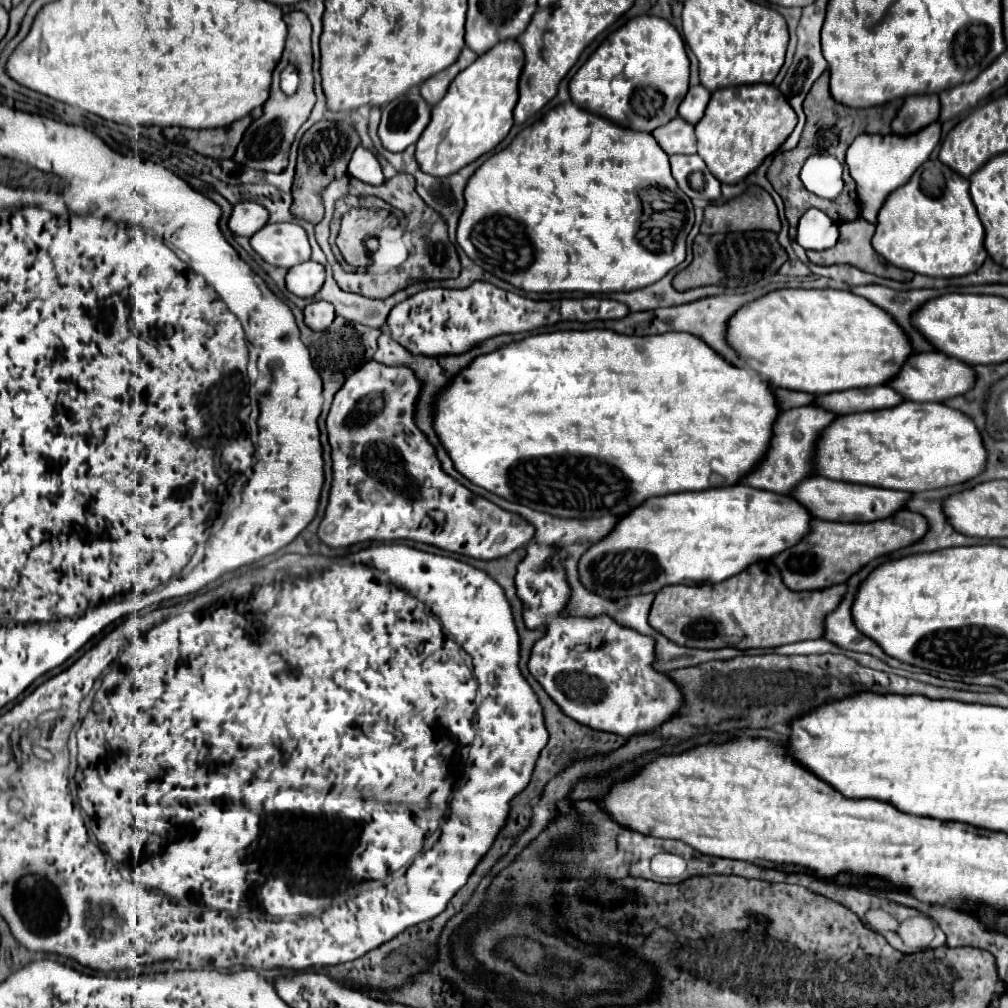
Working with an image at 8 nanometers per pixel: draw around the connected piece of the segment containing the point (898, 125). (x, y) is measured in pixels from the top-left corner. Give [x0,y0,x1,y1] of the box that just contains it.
[892,94,940,134]

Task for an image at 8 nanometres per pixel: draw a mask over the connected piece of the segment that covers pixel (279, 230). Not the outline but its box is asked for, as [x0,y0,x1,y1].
[250,222,310,268]

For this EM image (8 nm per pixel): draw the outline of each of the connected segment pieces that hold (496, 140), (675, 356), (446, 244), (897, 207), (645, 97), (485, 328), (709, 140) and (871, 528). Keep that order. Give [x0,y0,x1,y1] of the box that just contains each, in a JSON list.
[[416,40,524,178],[432,328,778,518],[316,174,460,298],[874,160,984,278],[570,16,690,132],[386,282,628,356],[696,84,796,184],[772,510,928,590]]

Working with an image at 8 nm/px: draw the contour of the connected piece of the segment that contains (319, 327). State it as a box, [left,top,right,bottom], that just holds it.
[304,302,334,332]

